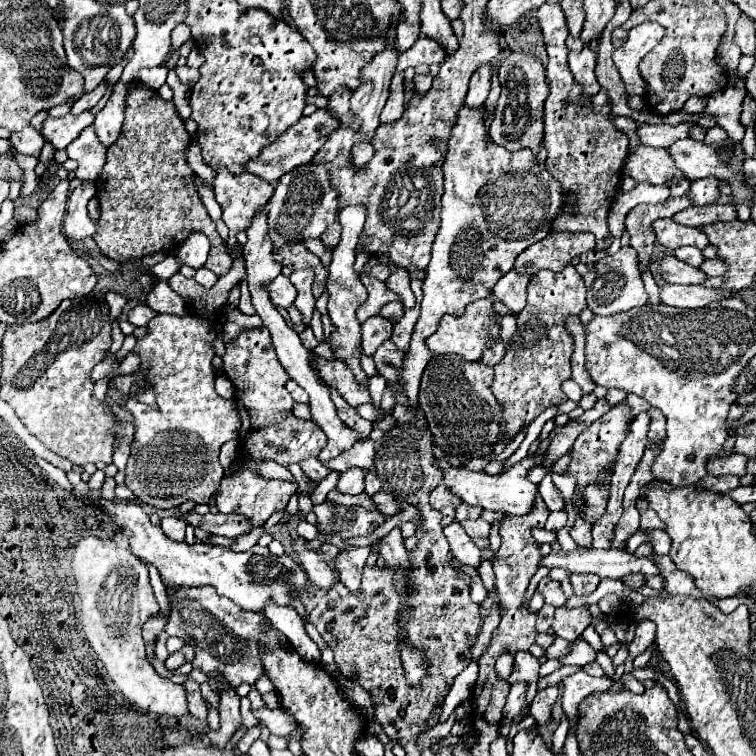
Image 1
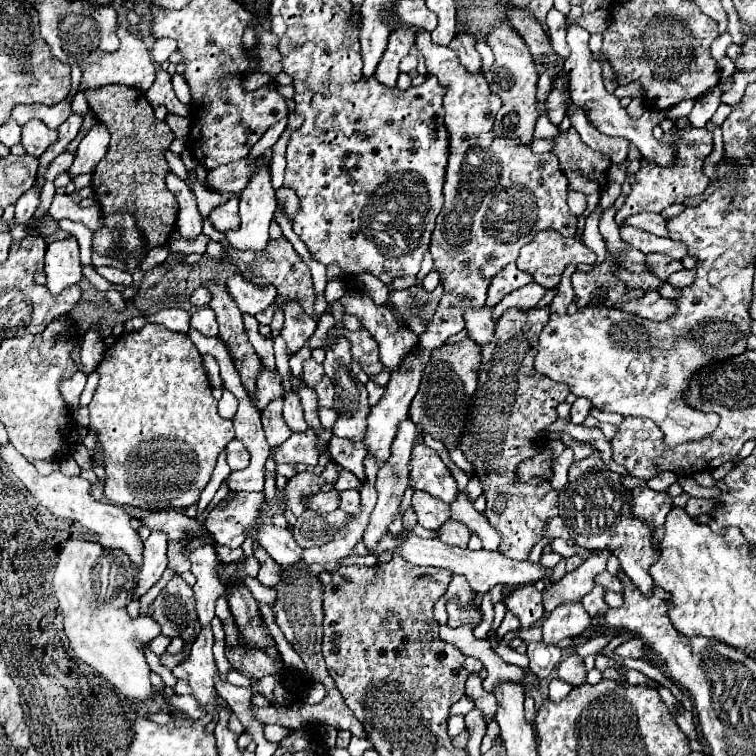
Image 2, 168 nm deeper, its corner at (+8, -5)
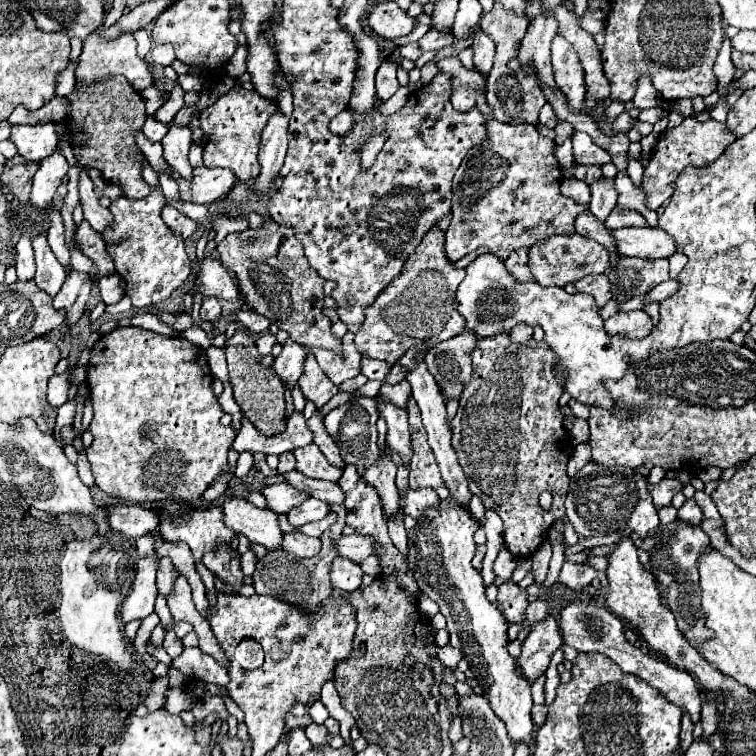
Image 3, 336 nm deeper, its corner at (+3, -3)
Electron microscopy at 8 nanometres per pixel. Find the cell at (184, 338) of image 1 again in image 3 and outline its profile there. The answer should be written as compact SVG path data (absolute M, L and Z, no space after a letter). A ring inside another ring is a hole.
M116 328L114 332L102 336L94 348L92 348L92 358L88 362L88 386L90 386L90 394L92 394L92 406L94 406L94 418L92 424L88 426L88 430L94 436L92 446L86 450L88 462L92 464L92 472L96 478L96 486L118 498L124 502L134 502L134 504L142 504L142 502L156 502L156 500L168 500L168 498L180 498L184 502L192 502L198 500L202 496L202 492L224 472L226 466L226 458L228 458L228 450L236 438L236 430L232 424L224 426L220 422L220 418L224 416L222 406L218 404L218 398L212 392L212 372L206 360L206 350L188 342L186 338L168 338L162 334L156 334L152 330L144 330L144 328Z

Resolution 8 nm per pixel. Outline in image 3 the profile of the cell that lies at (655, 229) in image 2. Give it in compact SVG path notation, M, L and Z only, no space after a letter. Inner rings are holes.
M614 208L604 224L608 228L612 228L612 230L626 228L626 226L644 226L644 228L650 228L648 220L640 212L636 212L636 210L622 210L622 208Z

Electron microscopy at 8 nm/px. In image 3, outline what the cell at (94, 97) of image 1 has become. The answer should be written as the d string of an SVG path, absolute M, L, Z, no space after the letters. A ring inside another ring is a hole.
M26 230L22 232L14 250L16 250L18 280L34 278L34 254L32 254L32 246L30 246L30 232L26 232Z

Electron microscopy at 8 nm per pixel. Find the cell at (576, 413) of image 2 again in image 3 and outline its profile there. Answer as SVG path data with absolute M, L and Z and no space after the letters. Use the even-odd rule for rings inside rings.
M582 442L582 444L574 446L572 458L570 458L570 462L568 462L568 474L574 476L576 468L582 468L588 460L592 460L592 456L590 456L590 444L588 444L588 442Z

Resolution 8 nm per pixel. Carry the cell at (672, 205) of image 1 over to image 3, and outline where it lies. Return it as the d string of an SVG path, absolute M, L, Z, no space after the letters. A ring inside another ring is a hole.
M684 118L684 122L678 128L666 130L658 136L658 144L656 150L644 170L644 182L642 188L646 192L646 206L650 210L658 210L662 206L664 200L660 200L660 188L664 188L664 192L668 192L668 196L672 196L672 190L676 186L676 176L688 168L688 166L696 166L696 168L704 168L708 164L712 164L724 150L728 144L732 144L736 138L732 136L732 132L726 128L726 124L720 124L716 120L708 120L708 122L698 122L696 118Z

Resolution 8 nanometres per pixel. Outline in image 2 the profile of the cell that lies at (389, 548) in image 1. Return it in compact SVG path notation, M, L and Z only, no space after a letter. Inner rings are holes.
M403 420L399 422L399 430L397 430L397 436L395 436L395 442L391 444L391 458L379 468L377 472L377 480L375 480L375 490L377 490L377 504L369 516L369 524L363 532L363 542L369 550L375 550L379 538L387 532L387 526L391 524L393 516L399 512L399 504L401 504L401 498L403 498L403 492L407 488L407 482L409 482L409 456L411 456L411 448L413 448L413 442L415 442L415 436L417 436L417 430L415 430L415 424L411 420Z

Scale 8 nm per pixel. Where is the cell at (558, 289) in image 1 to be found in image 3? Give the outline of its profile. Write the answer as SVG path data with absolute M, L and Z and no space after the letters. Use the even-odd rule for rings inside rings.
M500 332L500 334L496 334L496 336L480 338L480 340L478 340L478 344L476 344L476 348L474 348L474 352L472 352L472 362L474 362L472 380L466 384L464 394L462 394L462 398L460 398L458 412L456 412L456 416L454 416L452 424L450 424L450 428L452 428L452 446L454 446L456 454L458 454L460 466L464 468L464 474L468 476L468 486L470 486L472 494L478 494L478 496L482 498L482 504L484 504L486 508L494 510L494 512L502 518L502 522L504 522L504 544L506 544L506 548L508 548L508 550L512 552L512 556L518 558L518 560L520 560L520 558L530 558L530 556L538 550L538 546L548 538L548 530L550 530L550 526L554 524L554 520L556 520L556 518L564 518L564 498L566 498L568 484L570 484L570 478L568 478L568 474L566 474L566 464L568 464L568 458L570 458L570 452L568 452L568 450L572 450L572 442L568 440L570 436L568 436L568 432L566 432L564 426L562 426L564 414L562 414L562 410L560 410L560 406L558 406L558 400L560 400L560 396L564 394L564 388L562 388L560 380L554 376L553 371L558 359L544 340L537 342L534 338L531 338L523 344L516 344L516 342L510 340L508 332ZM546 490L554 496L550 510L544 510L544 508L538 504L540 494L546 492Z

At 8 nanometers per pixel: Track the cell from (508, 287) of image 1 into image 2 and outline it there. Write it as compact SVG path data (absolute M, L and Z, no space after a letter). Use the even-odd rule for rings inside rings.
M515 262L507 264L503 270L499 270L499 274L495 274L495 278L491 278L489 284L489 292L487 292L487 306L495 306L503 300L503 296L511 294L513 290L523 288L525 284L529 284L533 278L531 274L519 270L515 266Z

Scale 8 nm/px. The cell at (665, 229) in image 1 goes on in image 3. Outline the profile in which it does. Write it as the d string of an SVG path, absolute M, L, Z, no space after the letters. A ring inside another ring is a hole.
M620 228L614 238L622 256L668 258L676 252L676 242L660 228Z

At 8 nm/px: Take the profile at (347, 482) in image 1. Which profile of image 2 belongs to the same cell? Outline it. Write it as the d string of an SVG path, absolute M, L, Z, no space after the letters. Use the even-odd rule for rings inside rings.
M337 490L331 492L317 492L309 498L307 508L315 510L315 512L331 512L339 508L339 498L337 498Z

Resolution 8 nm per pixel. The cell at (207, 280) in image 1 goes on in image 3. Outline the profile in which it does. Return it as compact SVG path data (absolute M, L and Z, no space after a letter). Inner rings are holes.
M212 296L208 300L204 300L202 308L200 308L200 316L202 316L202 320L214 322L220 316L220 304L218 304L218 300L212 300Z

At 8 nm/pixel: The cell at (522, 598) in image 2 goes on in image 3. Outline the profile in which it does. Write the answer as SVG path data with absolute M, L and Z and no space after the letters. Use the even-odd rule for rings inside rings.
M504 582L498 588L498 602L508 622L524 622L524 610L528 608L528 592L514 582Z

